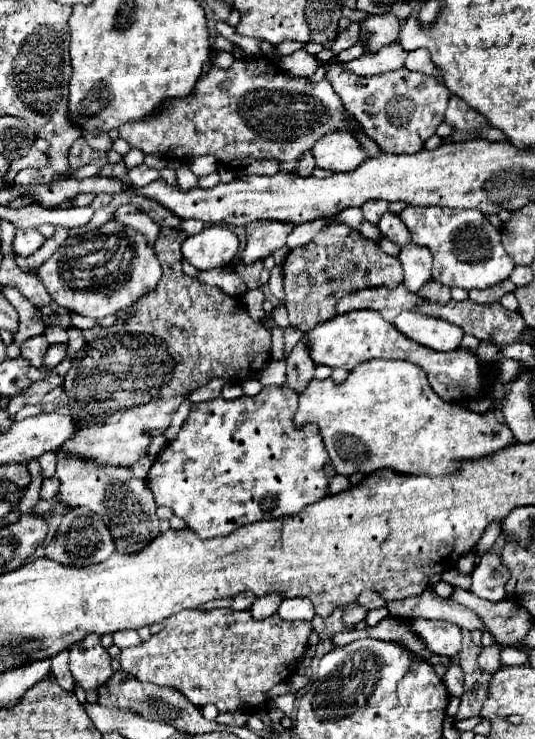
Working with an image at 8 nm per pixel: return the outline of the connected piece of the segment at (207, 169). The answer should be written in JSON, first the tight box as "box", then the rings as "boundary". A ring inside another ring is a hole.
{"box":[188,157,218,177],"boundary":[[[200,157],[200,159],[196,159],[196,161],[190,161],[188,167],[190,167],[190,171],[192,171],[194,175],[202,177],[202,175],[210,175],[210,173],[218,171],[218,161],[216,161],[214,157]]]}

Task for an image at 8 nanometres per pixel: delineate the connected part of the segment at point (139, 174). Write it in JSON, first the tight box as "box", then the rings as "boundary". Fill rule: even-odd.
{"box":[128,163,160,187],"boundary":[[[144,163],[132,167],[132,169],[128,171],[128,175],[130,175],[130,183],[136,185],[136,187],[144,187],[144,185],[160,179],[160,171],[158,171],[158,169],[152,169],[152,167],[144,165]]]}

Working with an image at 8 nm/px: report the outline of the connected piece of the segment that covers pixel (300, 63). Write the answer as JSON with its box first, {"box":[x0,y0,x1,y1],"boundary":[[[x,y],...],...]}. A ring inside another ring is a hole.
{"box":[280,51,320,77],"boundary":[[[294,51],[292,55],[284,55],[280,57],[280,69],[288,75],[294,75],[294,77],[312,77],[316,67],[320,65],[312,55],[308,55],[306,51]]]}

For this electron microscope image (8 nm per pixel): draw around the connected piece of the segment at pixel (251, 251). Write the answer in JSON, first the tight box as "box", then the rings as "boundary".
{"box":[242,221,296,263],"boundary":[[[252,221],[246,231],[246,249],[242,255],[244,263],[254,263],[272,255],[276,249],[286,245],[286,237],[296,225],[286,225],[282,221]]]}

